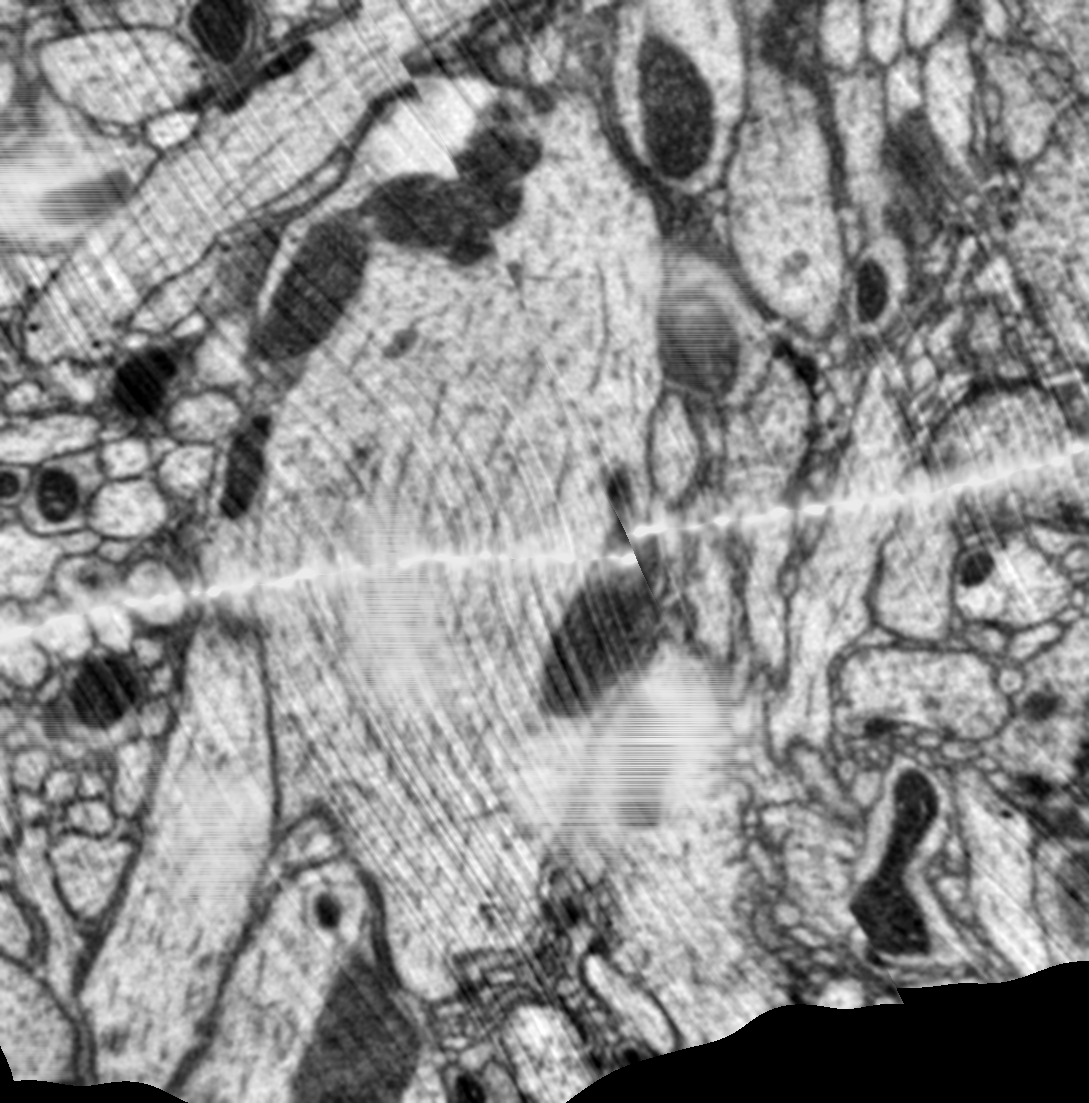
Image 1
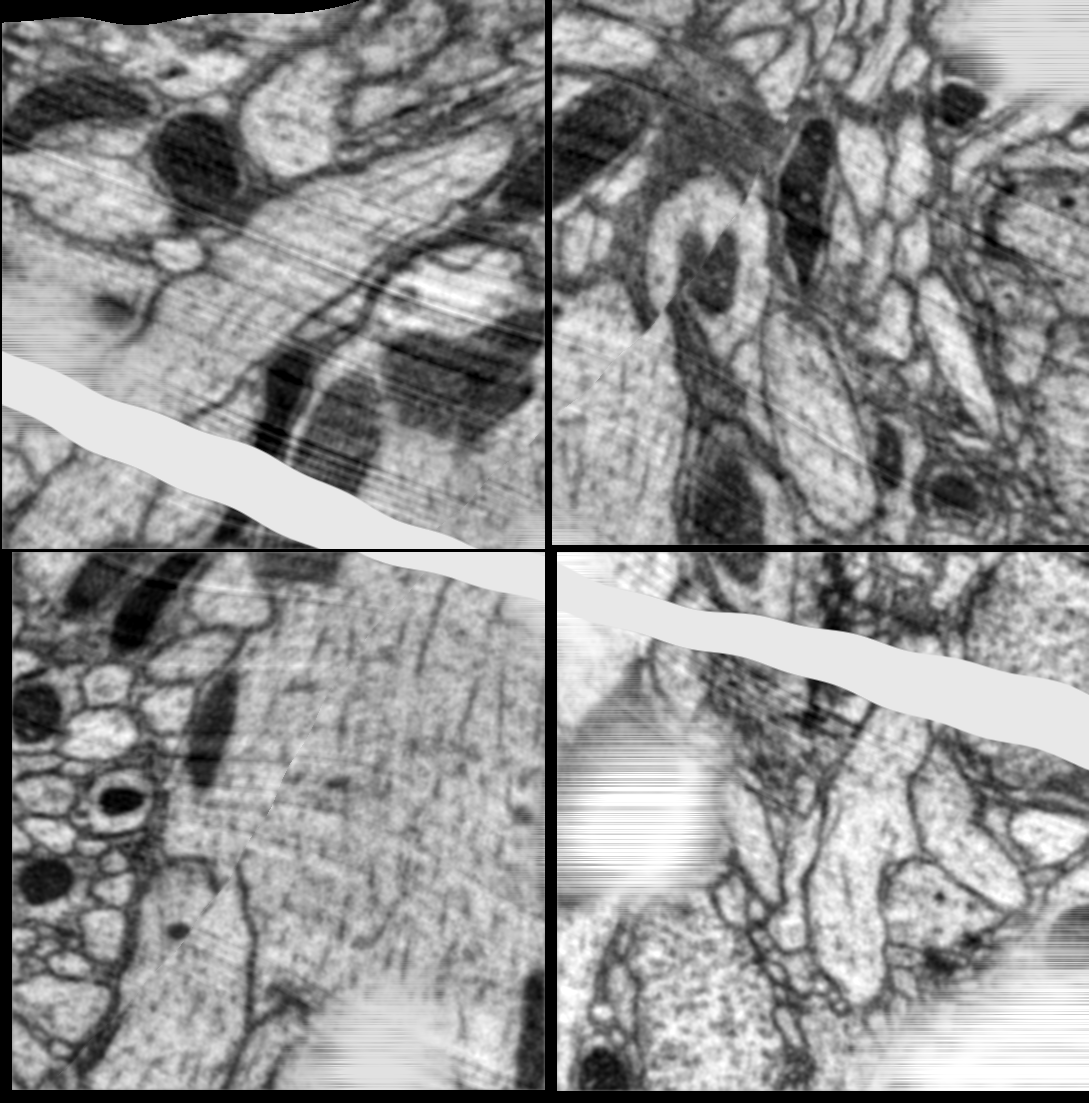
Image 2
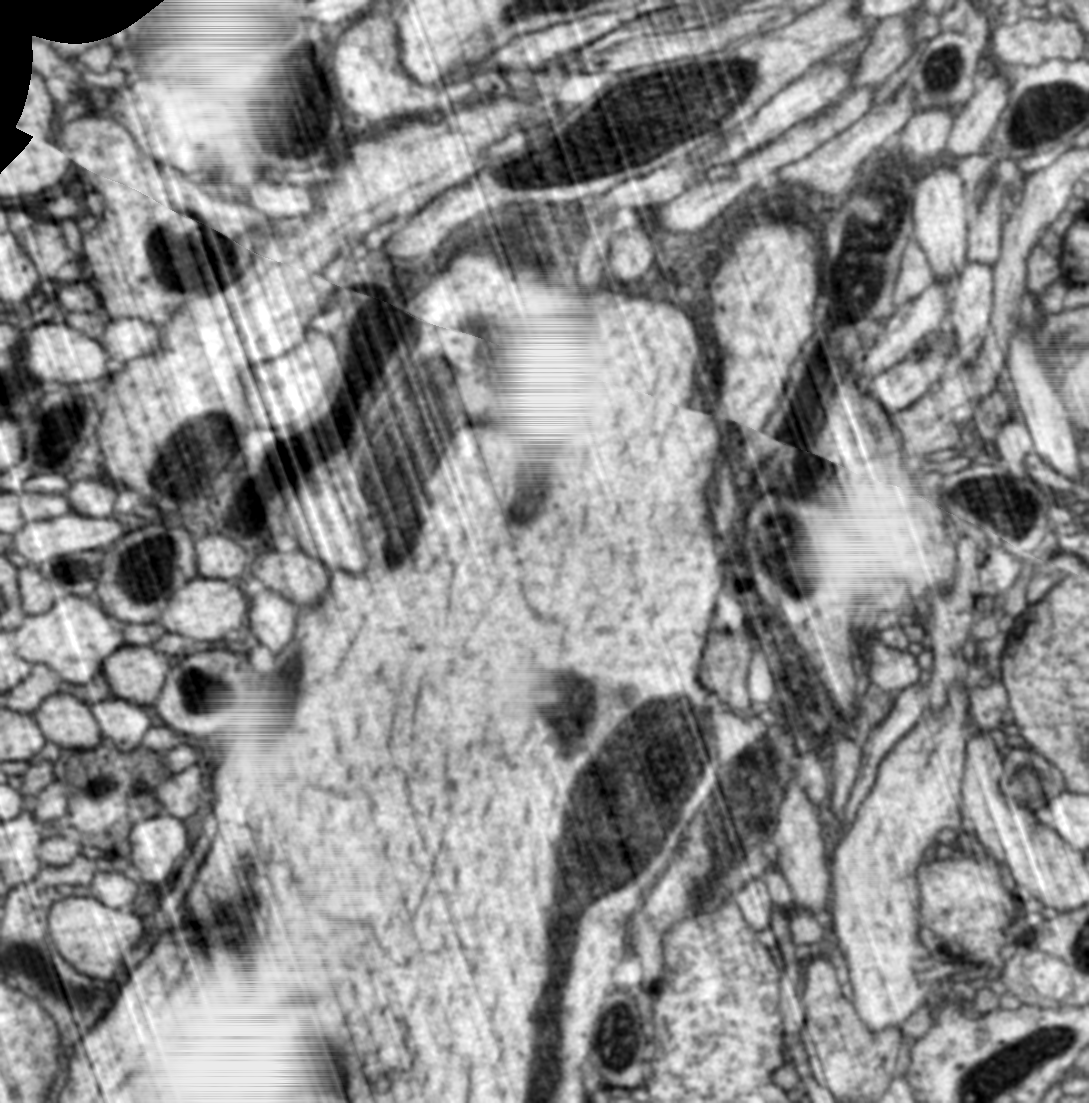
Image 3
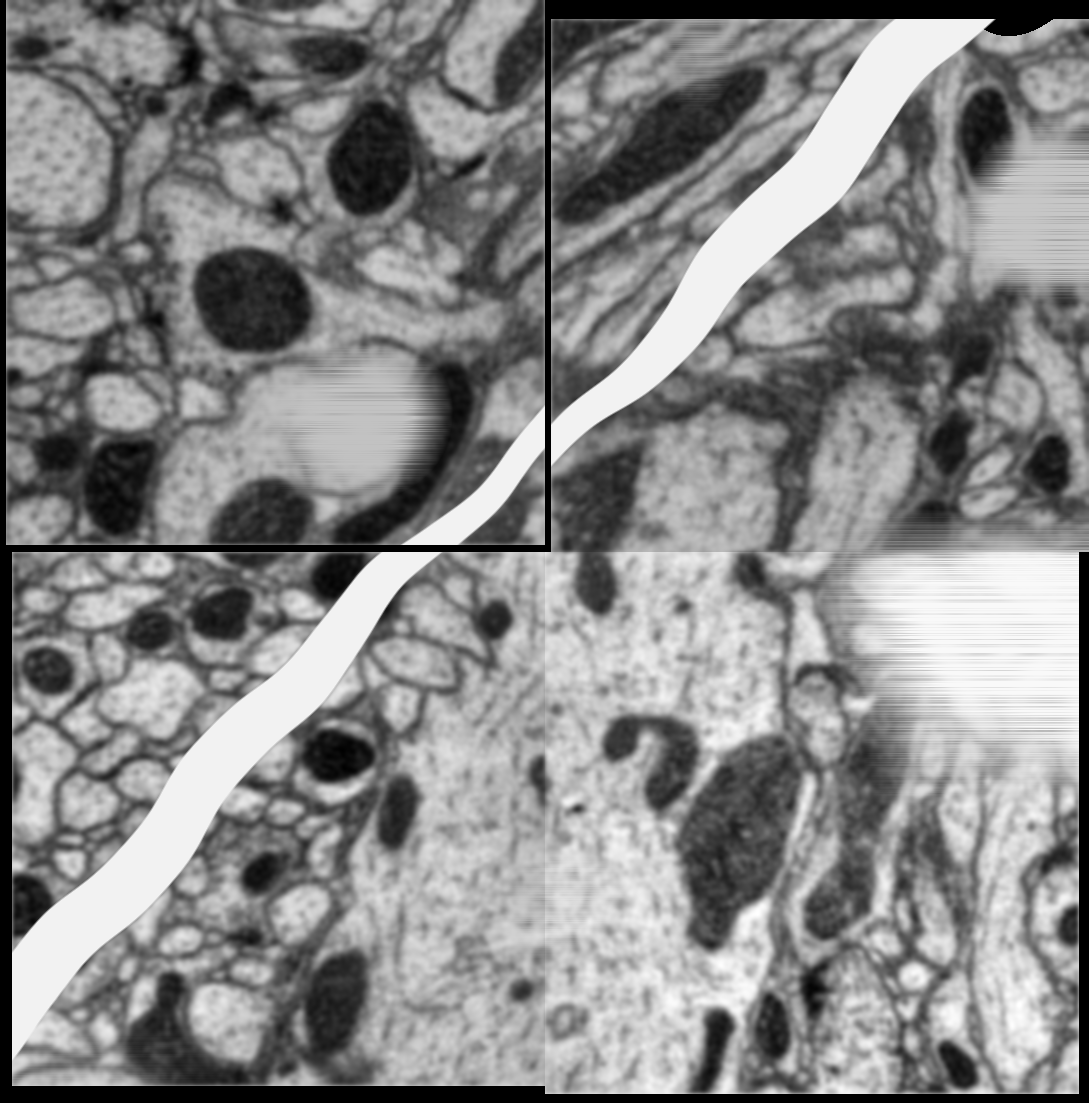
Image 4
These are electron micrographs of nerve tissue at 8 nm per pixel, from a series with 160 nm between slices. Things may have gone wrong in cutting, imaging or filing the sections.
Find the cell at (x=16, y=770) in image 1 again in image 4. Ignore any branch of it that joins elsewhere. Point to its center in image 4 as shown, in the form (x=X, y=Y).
(x=190, y=879)

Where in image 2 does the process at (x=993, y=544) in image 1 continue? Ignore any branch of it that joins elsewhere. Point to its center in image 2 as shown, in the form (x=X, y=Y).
(x=1049, y=836)

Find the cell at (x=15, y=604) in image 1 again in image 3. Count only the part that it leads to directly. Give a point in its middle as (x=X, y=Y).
(x=26, y=698)

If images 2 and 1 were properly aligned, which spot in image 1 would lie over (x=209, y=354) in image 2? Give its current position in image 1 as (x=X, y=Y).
(x=195, y=223)

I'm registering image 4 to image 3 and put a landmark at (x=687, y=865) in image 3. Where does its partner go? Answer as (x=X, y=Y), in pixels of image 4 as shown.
(x=814, y=874)

